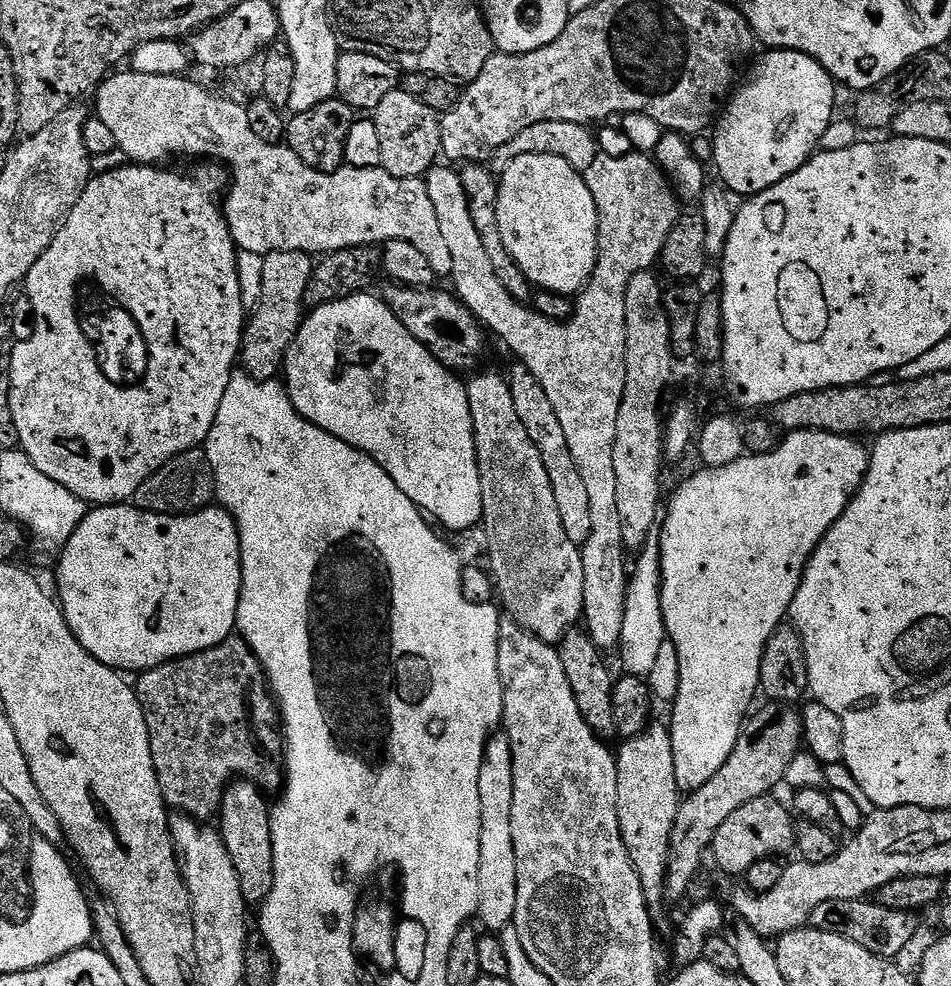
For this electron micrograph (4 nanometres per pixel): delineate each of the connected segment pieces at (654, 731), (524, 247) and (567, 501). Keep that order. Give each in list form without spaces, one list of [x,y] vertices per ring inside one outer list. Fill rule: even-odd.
[[[651,723],[641,736],[623,741],[620,752],[615,753],[618,770],[618,822],[630,862],[636,867],[642,882],[644,897],[653,921],[664,916],[664,885],[668,873],[670,834],[674,830],[674,818],[680,809],[682,793],[674,774],[674,746],[667,723]]]
[[[522,154],[522,158],[514,158],[498,176],[496,213],[498,234],[502,234],[506,250],[518,262],[529,284],[571,298],[583,292],[600,252],[600,219],[587,179],[573,170],[570,162],[562,162],[562,158],[550,154]]]
[[[519,362],[513,365],[508,385],[514,398],[514,410],[518,410],[518,418],[522,418],[522,426],[526,426],[530,442],[534,442],[538,454],[542,454],[542,462],[546,466],[546,474],[550,474],[550,486],[554,490],[554,500],[558,502],[558,514],[562,518],[566,538],[583,546],[586,538],[590,538],[590,497],[585,483],[582,482],[582,474],[578,474],[578,466],[574,466],[570,446],[566,446],[566,433],[562,430],[562,422],[558,422],[558,410],[554,410],[550,398],[546,398],[546,390],[542,390],[542,382],[538,382],[538,378],[530,374],[528,367]]]

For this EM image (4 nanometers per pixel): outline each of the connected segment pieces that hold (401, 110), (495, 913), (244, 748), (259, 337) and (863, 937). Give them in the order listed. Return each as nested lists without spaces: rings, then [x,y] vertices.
[[[397,90],[386,94],[386,98],[378,102],[370,119],[374,122],[374,126],[378,126],[378,139],[382,142],[380,167],[394,178],[415,180],[431,172],[439,161],[436,159],[441,159],[441,117],[433,110],[431,103],[423,99],[420,101],[414,93],[404,91]]]
[[[493,735],[484,751],[484,765],[478,788],[478,796],[482,802],[478,920],[481,920],[488,927],[485,929],[492,934],[501,933],[515,921],[518,906],[518,858],[514,858],[514,822],[510,822],[510,814],[514,811],[515,774],[516,762],[512,757],[511,742],[507,735]]]
[[[239,635],[229,636],[224,643],[210,650],[181,656],[179,660],[171,660],[149,672],[139,673],[137,680],[140,681],[134,684],[136,697],[144,711],[152,757],[160,776],[164,802],[169,809],[193,818],[205,818],[211,812],[213,815],[219,809],[230,781],[237,774],[242,774],[243,779],[253,784],[259,784],[269,793],[279,793],[285,787],[285,749],[281,741],[279,744],[276,740],[268,740],[272,736],[272,728],[268,725],[268,707],[271,704],[273,707],[274,693],[260,659]]]
[[[271,252],[264,257],[262,266],[262,294],[254,305],[254,311],[244,326],[244,343],[240,346],[239,363],[243,371],[256,380],[274,380],[281,375],[284,356],[294,342],[306,315],[304,295],[306,282],[314,260],[306,252]]]
[[[871,899],[839,900],[838,902],[822,902],[814,910],[810,921],[811,927],[826,930],[830,934],[842,934],[842,938],[850,938],[850,942],[858,942],[858,946],[866,946],[874,954],[885,958],[896,958],[896,955],[916,936],[917,917],[910,912],[886,910],[878,902],[871,904]]]

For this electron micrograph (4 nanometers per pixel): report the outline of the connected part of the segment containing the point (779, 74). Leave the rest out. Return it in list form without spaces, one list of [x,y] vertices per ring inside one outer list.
[[[768,50],[763,54],[765,56],[756,65],[751,65],[753,68],[748,81],[744,85],[741,83],[724,105],[714,125],[712,136],[714,169],[716,168],[717,174],[720,175],[721,182],[729,188],[727,191],[737,192],[740,198],[751,198],[766,191],[770,186],[782,182],[782,178],[797,172],[807,160],[812,159],[820,148],[822,134],[826,134],[826,126],[832,124],[837,111],[834,102],[837,81],[833,80],[831,74],[814,58],[787,50]]]

